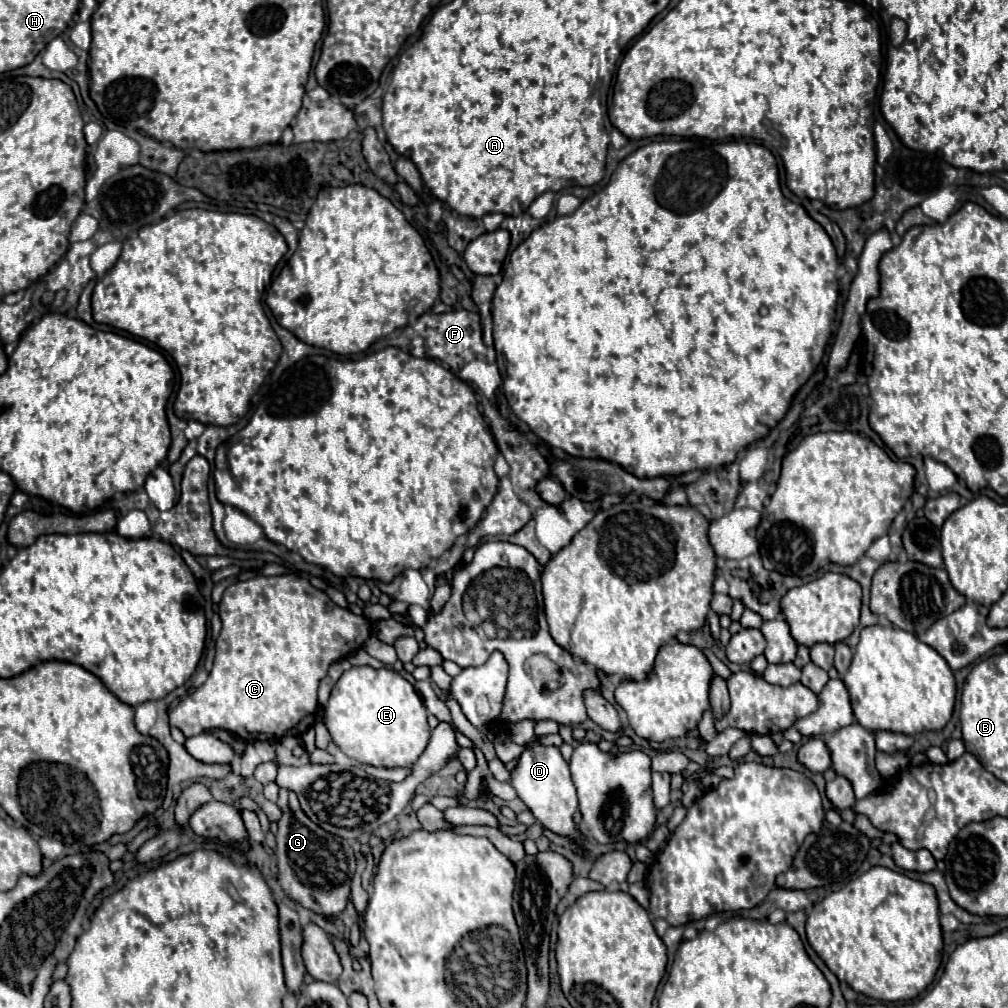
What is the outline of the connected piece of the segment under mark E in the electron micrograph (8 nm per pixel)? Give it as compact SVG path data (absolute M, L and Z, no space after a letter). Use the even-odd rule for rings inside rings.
M353 666L343 672L327 700L325 726L349 758L383 768L411 766L423 754L431 734L427 708L413 684L391 668L371 666Z

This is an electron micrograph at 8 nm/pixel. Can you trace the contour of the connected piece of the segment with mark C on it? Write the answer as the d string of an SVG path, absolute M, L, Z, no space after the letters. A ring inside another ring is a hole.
M287 574L287 576L255 576L255 578L249 578L245 582L231 584L223 592L223 598L221 598L221 604L219 604L219 616L221 616L223 628L221 628L221 634L219 634L217 644L215 644L215 660L213 660L211 674L205 680L205 684L199 686L187 698L183 698L171 710L171 716L169 716L171 718L171 726L179 728L187 738L201 734L205 728L225 728L225 730L233 732L235 736L239 736L245 742L253 742L253 740L279 742L285 736L301 736L311 724L315 724L315 718L311 718L311 716L315 716L315 712L317 712L317 686L319 686L321 678L327 674L329 666L333 662L349 656L351 652L359 650L365 644L365 640L369 638L369 622L367 622L365 616L357 616L357 614L353 614L353 612L349 612L345 608L335 606L323 590L311 586L309 580L305 576L299 576L299 574Z

